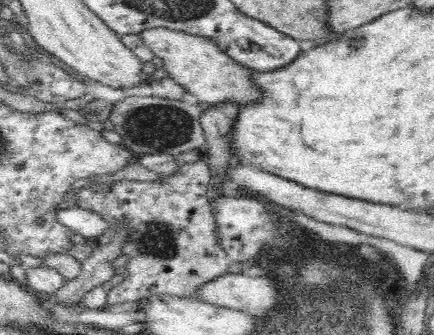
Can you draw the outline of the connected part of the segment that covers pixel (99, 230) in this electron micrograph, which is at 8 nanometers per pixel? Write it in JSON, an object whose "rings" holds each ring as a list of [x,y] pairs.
{"rings":[[[77,206],[57,211],[57,220],[74,234],[99,240],[110,232],[108,224],[99,215]]]}

